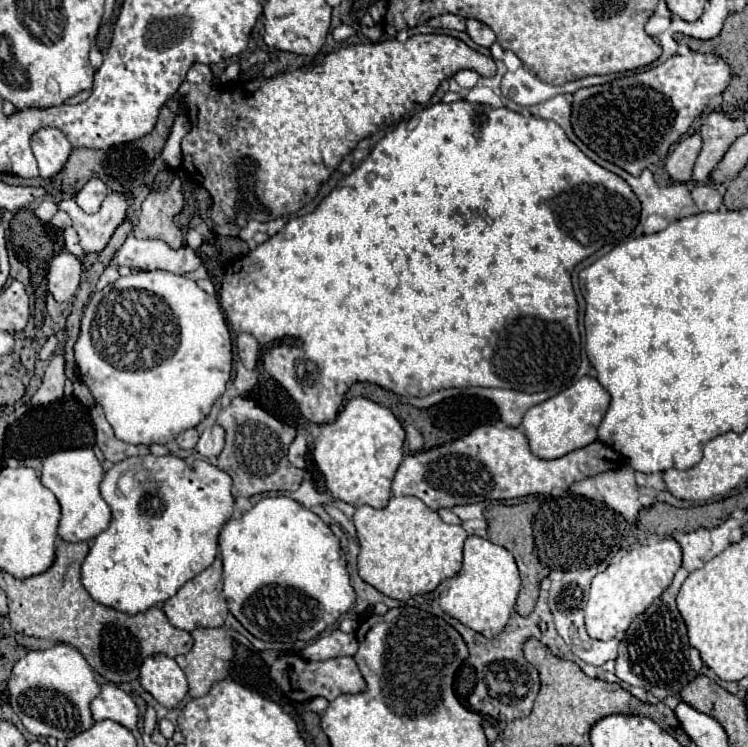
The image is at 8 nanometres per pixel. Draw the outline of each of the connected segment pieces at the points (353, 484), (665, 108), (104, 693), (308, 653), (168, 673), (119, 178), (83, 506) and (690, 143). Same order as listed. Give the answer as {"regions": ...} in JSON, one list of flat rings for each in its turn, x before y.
{"regions":[[[367,398,349,400,339,416,329,424,309,423,304,431,320,431,313,458,325,476,329,492,347,504,385,508,391,496,393,476,403,460,405,430,393,412]],[[689,52,685,56,671,56,669,60,665,60,659,66,653,66,647,72,617,78,617,80,601,84,601,86,577,90,571,96,573,130,603,160,609,160,609,162,621,166,629,174,641,174,649,164,657,164,659,160,663,160,667,156,669,146,687,134,687,130,691,128,695,118,701,116,703,110,709,106,709,100,723,94,723,90,729,86,729,82,731,82,729,64,715,54]],[[113,684,101,688,101,694,91,702,91,712,97,722,109,718,123,724,129,730,133,730,139,720,137,704,131,700,129,694,125,694]],[[333,630,331,634,313,640,303,650,303,660,319,662,319,660,337,658,337,656,353,656,357,652,357,646,359,644,357,644,355,634,345,634,341,630]],[[165,654,145,658,141,666,141,684,165,708,177,708,189,690,185,672]],[[163,106,155,130,151,134,147,134,145,138,141,138,141,140,129,142,129,150,127,150,127,146,115,146,115,148,109,148,109,150,75,148,71,152,65,168,51,180,51,186,63,190,65,194,77,194,87,180,91,180,93,176,99,176,109,186,109,190,113,190,117,194,133,192,137,186,141,186,143,176,147,174,153,158,157,154,161,154,161,150,165,146,165,140,167,140,169,132,171,132,171,126,173,126,173,114,171,114,171,110,167,106]],[[77,448,77,450,61,450,47,458,31,457,23,460,23,464,43,464,39,470,41,482,49,488,59,504,61,504,61,522,59,522,59,536,67,542,81,542,99,536,111,520,111,510,107,502,101,498,99,484,103,478,101,462,95,458,91,448]],[[699,132,691,134,691,136,685,136,675,146,675,150,665,160,665,170,669,172,669,176,673,180,679,180,679,182,689,182,691,180,693,164,697,160,699,152,701,152,701,146,703,146,703,140,701,140]]]}

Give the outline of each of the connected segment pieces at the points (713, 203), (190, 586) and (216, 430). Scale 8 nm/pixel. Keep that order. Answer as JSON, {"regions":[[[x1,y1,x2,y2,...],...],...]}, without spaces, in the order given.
{"regions":[[[697,184,691,190,691,198,701,212,717,212,719,206,723,204,723,196,713,186,707,184]],[[217,554,215,562,203,570,201,574,197,574,195,578,191,578,189,582,185,582,179,592,169,598,163,606,169,622,175,626,175,628,181,628,181,630,187,630,187,632,193,632,195,628,213,628,213,626,223,626,225,624,225,618,229,614,227,610,227,602,225,598,221,596,221,572,223,572,223,566,221,566,221,554]],[[215,424,215,426,207,428,207,430,201,434,195,450,197,450,203,458,215,458,215,456,221,454,223,444,225,444,225,430,223,430,219,424]]]}

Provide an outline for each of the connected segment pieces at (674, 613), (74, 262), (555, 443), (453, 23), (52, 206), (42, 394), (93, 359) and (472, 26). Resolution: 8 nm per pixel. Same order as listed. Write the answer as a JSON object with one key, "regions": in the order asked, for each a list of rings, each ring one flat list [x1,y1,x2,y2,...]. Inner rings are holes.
{"regions":[[[679,568,679,572,673,578,673,584,669,586,667,592,663,592,663,596,655,602,655,606,649,606,645,614,639,614,631,622,623,640,619,642,619,654,615,660,615,676,619,680,631,686,639,686,661,700,667,696,681,698,681,688,687,686,691,680,695,680,703,668,699,652,695,648,691,650,685,622,675,606,675,596,687,576,689,576,687,570]],[[61,252,51,260,47,272,49,292,55,296,57,302,67,302,79,288,81,282,81,262,71,252]],[[583,376,573,386,559,392,557,396,529,408,523,418,523,428,529,438,531,452,539,458,553,460,595,442,597,426,601,424,609,408,609,402,611,402,611,396,599,382,591,376]],[[441,14,437,18,431,18,427,24,431,28,443,28,443,30,465,30,465,18,455,14]],[[45,198,41,204,39,204,39,218,43,222,49,222,57,212,57,204,51,200,51,198]],[[61,354,53,356,45,368,43,384,39,390,31,396,29,404,31,406,47,406,55,400,63,398,63,384,65,384,65,358]],[[167,270,131,272,129,276,123,276,117,282,105,286,101,292,95,292,89,298,87,306,85,306,85,312,83,312,83,318,81,318,81,334,79,334,73,350,75,350,75,362,77,362,77,368,79,368,81,380,85,382,89,392,93,394,95,402,103,408,109,424,115,430,115,436,119,440,123,440,123,442,129,442,129,444,145,444,145,446,167,444,169,440,175,440,181,432,185,432,189,428,195,428,211,412,213,402,225,392,225,386,227,386,227,382,231,378,231,370,233,370,233,366,231,366,231,362,233,362,233,356,231,356,231,350,233,350,231,334,229,334,229,326,225,322,225,316,223,316,223,312,219,308,217,296,209,296,205,290,201,290,197,286,195,280,191,280,187,276,179,276,179,274,167,272],[167,320,175,322,179,330,173,332,173,334,165,334,163,326,165,326]],[[473,18,467,20,467,34,471,36,471,40,473,40,475,44,485,46,485,48,489,48,489,46,495,42,493,30,491,30,487,24,483,24,483,22,479,22,479,20,473,20]]]}

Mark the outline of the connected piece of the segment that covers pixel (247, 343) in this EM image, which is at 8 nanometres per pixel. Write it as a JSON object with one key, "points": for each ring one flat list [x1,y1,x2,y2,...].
{"points":[[239,334,237,352,239,352,239,358,245,364,245,368,253,370,257,364,257,356,259,356,259,342,251,334]]}

